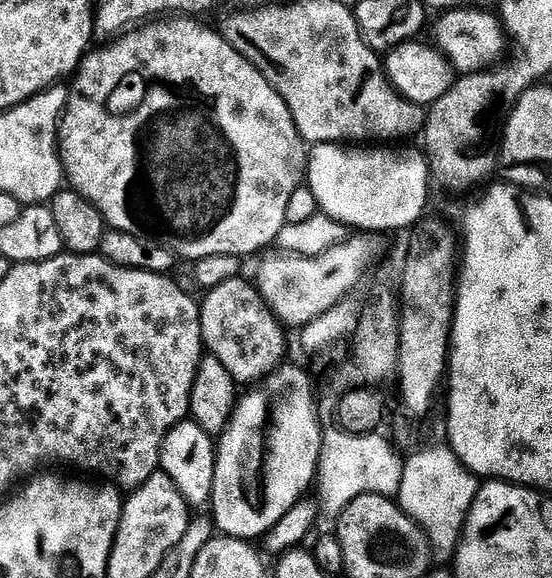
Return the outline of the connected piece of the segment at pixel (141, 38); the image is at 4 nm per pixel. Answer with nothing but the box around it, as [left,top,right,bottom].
[57,18,307,262]

